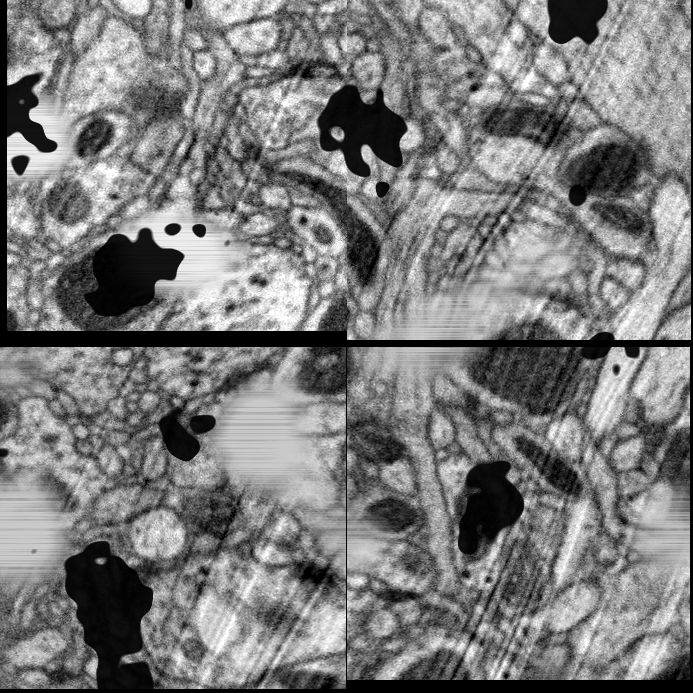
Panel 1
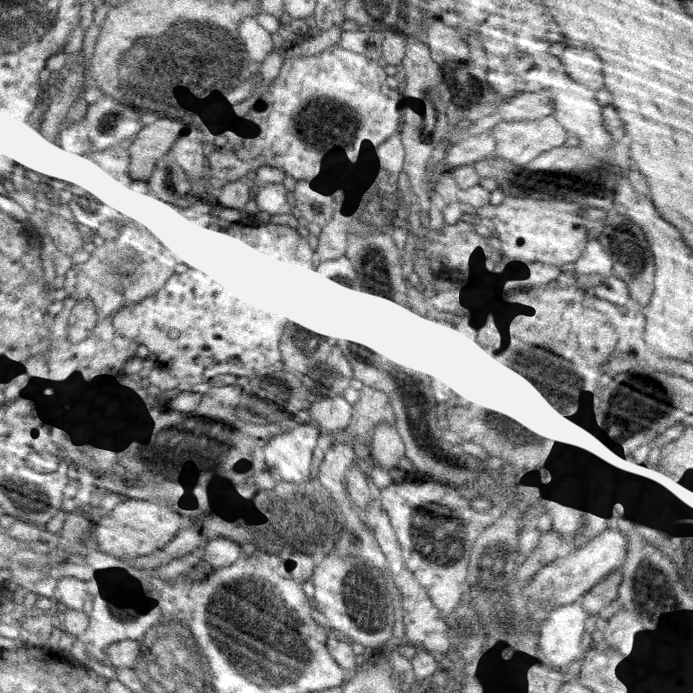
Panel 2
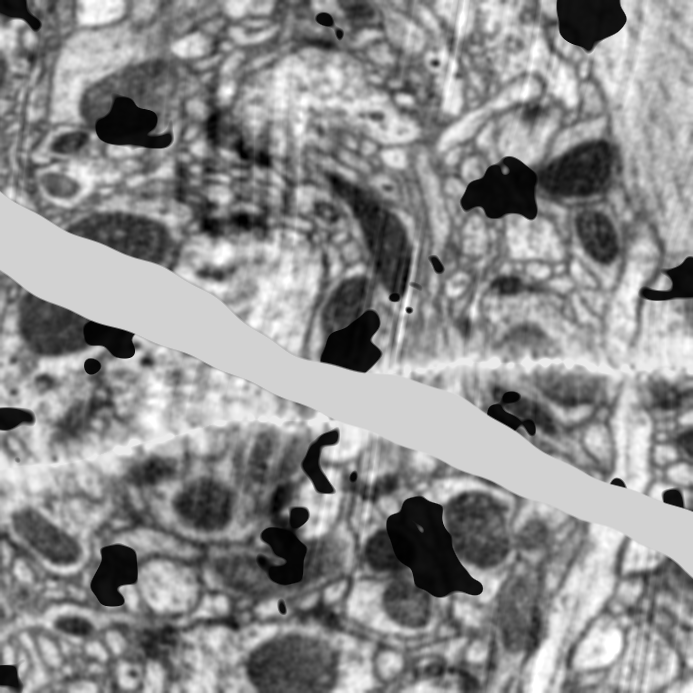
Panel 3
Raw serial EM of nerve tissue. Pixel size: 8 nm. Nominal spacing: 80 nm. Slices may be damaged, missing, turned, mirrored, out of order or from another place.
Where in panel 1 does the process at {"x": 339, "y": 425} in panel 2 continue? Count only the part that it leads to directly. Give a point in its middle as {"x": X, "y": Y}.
{"x": 325, "y": 418}

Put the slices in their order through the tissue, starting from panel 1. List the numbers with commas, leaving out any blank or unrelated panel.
1, 3, 2

